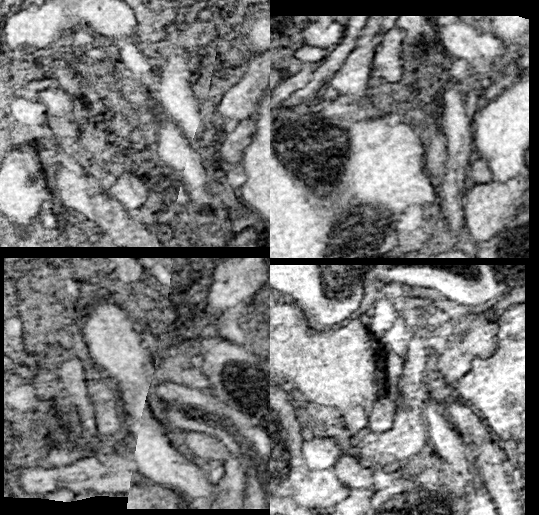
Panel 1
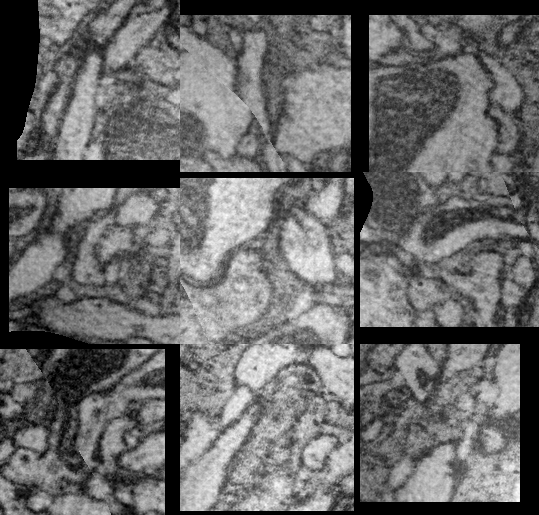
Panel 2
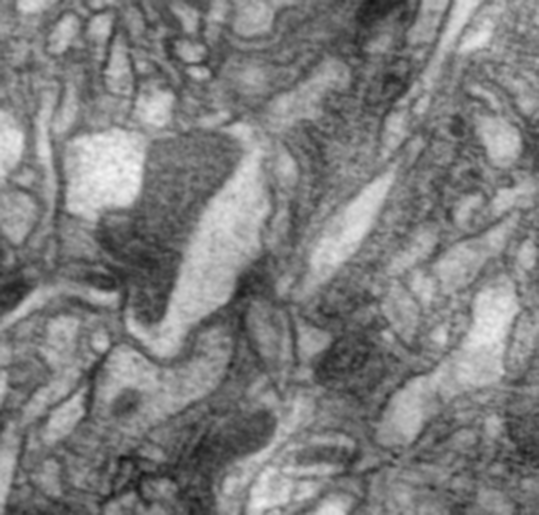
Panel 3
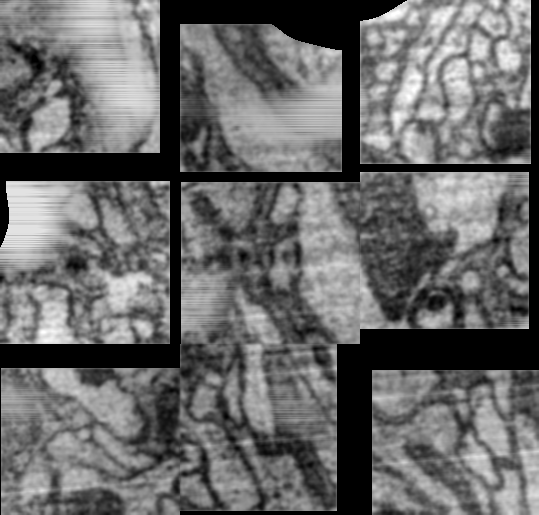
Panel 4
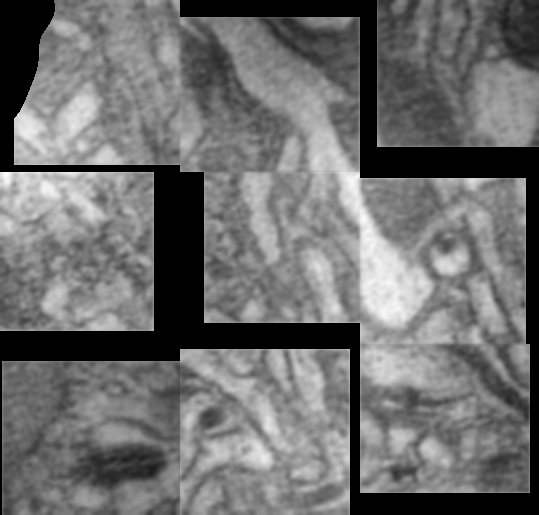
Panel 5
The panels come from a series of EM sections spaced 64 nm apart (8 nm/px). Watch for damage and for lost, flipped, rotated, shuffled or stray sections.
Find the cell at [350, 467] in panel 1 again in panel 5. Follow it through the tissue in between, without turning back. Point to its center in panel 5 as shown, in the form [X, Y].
[431, 449]

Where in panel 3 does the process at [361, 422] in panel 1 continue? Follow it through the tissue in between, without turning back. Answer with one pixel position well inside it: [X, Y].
[144, 465]

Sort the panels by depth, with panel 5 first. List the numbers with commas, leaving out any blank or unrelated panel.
5, 4, 3, 2, 1

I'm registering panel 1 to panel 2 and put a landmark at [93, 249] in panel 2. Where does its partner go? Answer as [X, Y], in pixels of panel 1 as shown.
[106, 405]

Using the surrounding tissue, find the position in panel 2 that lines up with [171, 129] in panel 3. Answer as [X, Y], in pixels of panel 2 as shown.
[397, 65]

